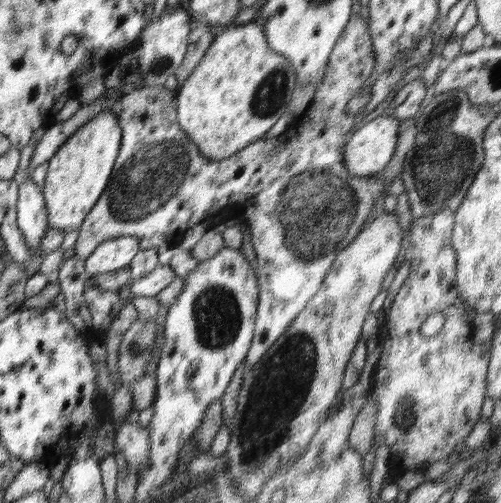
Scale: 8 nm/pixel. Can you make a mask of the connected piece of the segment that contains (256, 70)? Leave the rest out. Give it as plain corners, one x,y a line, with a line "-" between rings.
260,20
241,25
230,24
213,37
198,66
176,90
177,121
185,134
197,144
201,156
218,162
264,137
287,110
296,87
297,74
292,63
268,46

